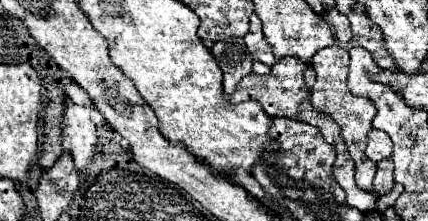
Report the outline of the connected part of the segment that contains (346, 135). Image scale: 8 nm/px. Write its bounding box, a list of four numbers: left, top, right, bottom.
[311,45,375,191]

